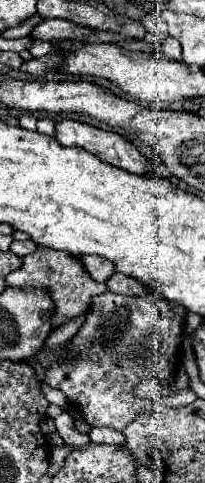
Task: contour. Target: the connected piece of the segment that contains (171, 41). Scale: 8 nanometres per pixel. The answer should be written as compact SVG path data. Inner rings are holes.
M166 38L166 40L158 42L156 48L158 48L166 58L170 58L170 60L180 60L180 56L182 56L182 52L180 52L180 42L178 42L176 38Z

